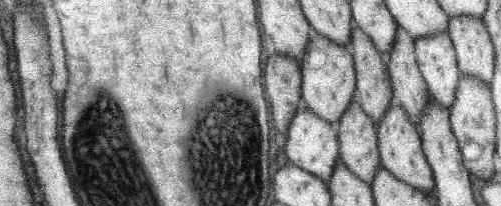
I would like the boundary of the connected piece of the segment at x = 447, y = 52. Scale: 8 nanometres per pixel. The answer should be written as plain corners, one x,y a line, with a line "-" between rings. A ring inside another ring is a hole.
447,32
414,41
419,70
433,100
450,110
462,74
456,52

